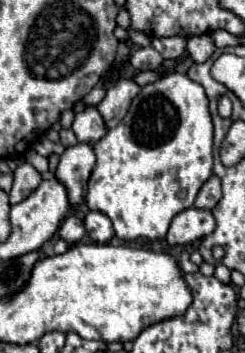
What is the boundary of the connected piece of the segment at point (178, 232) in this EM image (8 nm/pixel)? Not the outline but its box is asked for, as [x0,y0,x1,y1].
[165,206,215,246]

